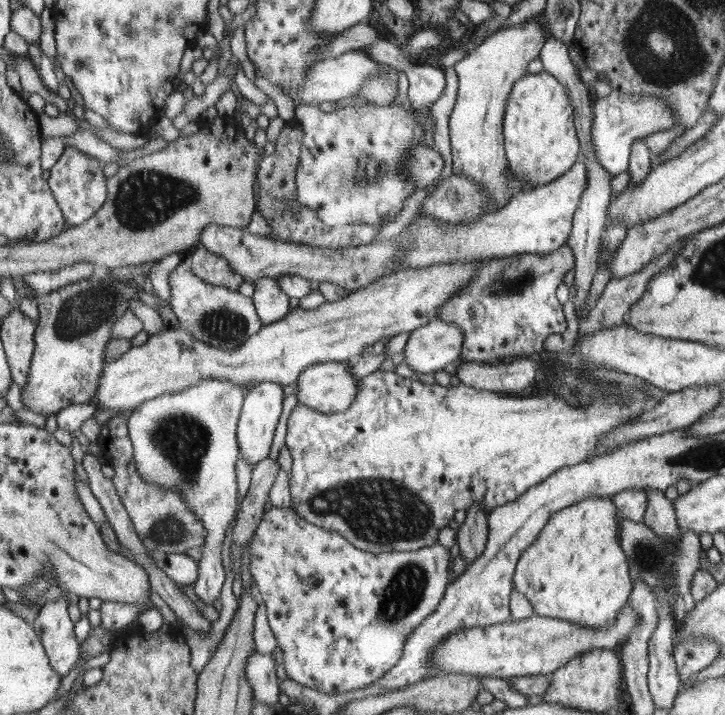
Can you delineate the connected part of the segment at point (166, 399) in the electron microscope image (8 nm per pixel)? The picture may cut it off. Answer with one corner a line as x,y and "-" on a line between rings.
208,377
176,393
146,400
126,416
140,476
148,484
176,490
188,504
188,510
204,524
206,537
193,589
199,599
213,606
215,600
220,600
226,574
220,556
222,542
238,508
236,424
242,414
245,394
246,389
228,379

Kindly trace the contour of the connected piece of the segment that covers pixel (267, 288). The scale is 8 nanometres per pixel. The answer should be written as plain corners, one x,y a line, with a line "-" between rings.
259,279
254,282
254,287
253,301
263,325
273,324
289,314
288,297
275,279

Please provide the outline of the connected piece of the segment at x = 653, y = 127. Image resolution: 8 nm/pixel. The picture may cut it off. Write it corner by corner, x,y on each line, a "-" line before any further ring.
612,89
608,96
592,95
594,120
592,125
592,148
596,152
596,160
615,175
628,170
632,143
644,139
649,134
674,126
676,114
670,104
658,96
640,96
622,93

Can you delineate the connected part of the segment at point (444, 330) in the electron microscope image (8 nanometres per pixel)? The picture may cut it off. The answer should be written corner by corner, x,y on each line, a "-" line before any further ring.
436,318
413,331
404,348
404,362
410,370
432,374
450,362
461,362
463,333
451,323

